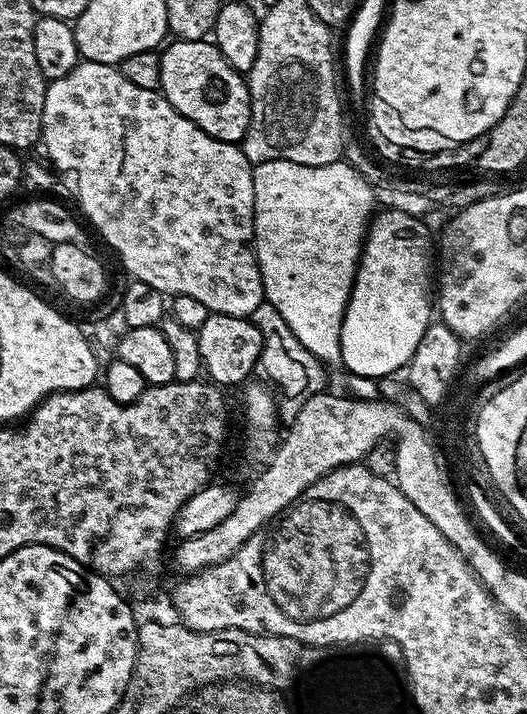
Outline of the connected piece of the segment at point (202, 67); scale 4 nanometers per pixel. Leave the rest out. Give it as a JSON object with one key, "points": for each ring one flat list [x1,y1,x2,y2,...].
{"points":[[173,39,171,43,160,52,162,78,159,91,170,102,170,106,178,110,178,114,190,118,190,122,206,130,206,134,222,142,240,144,250,126,252,113,247,79,232,68,230,62,226,62,211,39]]}

